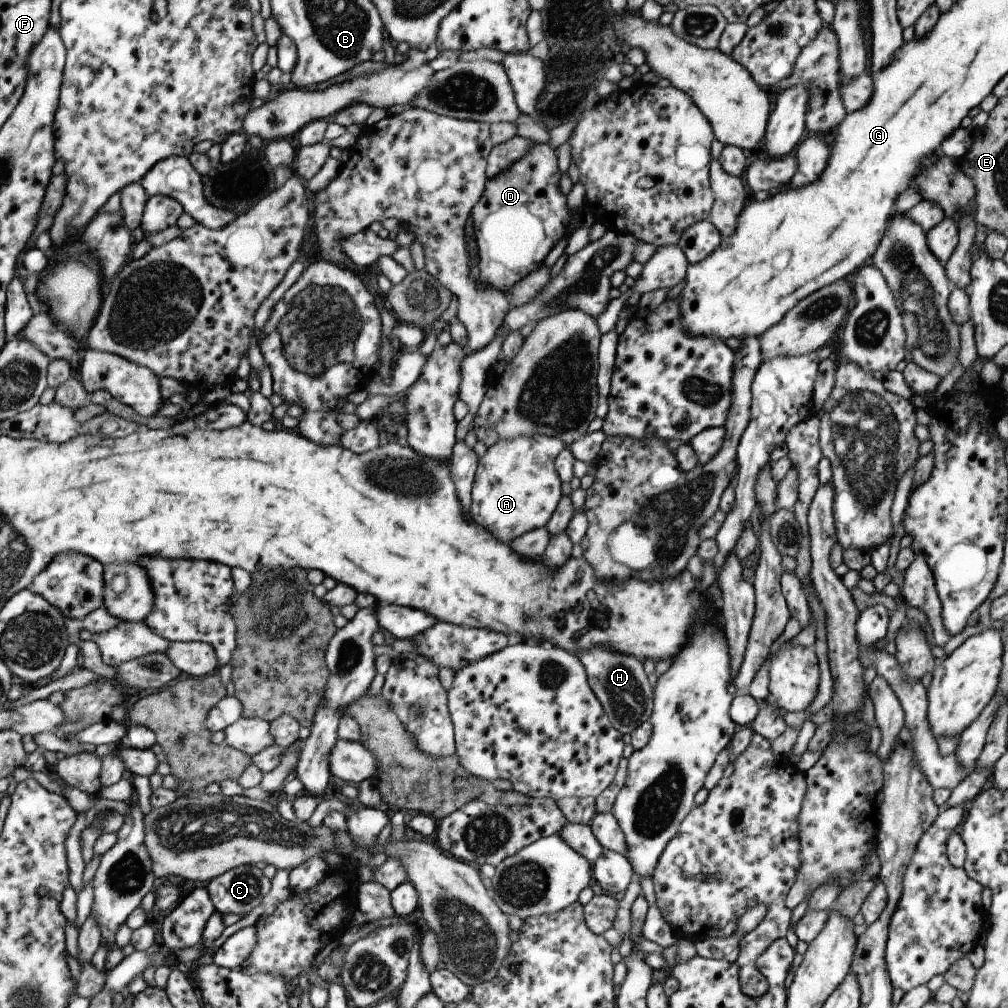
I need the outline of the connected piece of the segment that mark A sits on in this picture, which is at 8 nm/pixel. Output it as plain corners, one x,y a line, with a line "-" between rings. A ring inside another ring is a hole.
534,434
532,437
513,437
489,445
476,464
468,508
470,519
489,530
501,542
511,542
529,530
546,525
560,501
562,487
554,467
554,460
564,448
568,447
561,439
542,434

